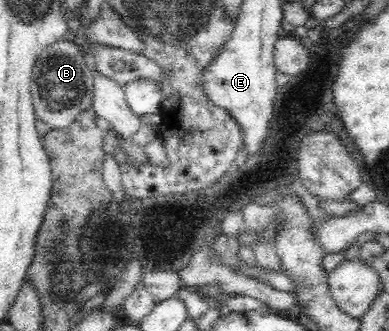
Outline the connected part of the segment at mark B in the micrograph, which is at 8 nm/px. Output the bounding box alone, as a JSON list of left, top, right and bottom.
[31,39,94,131]

